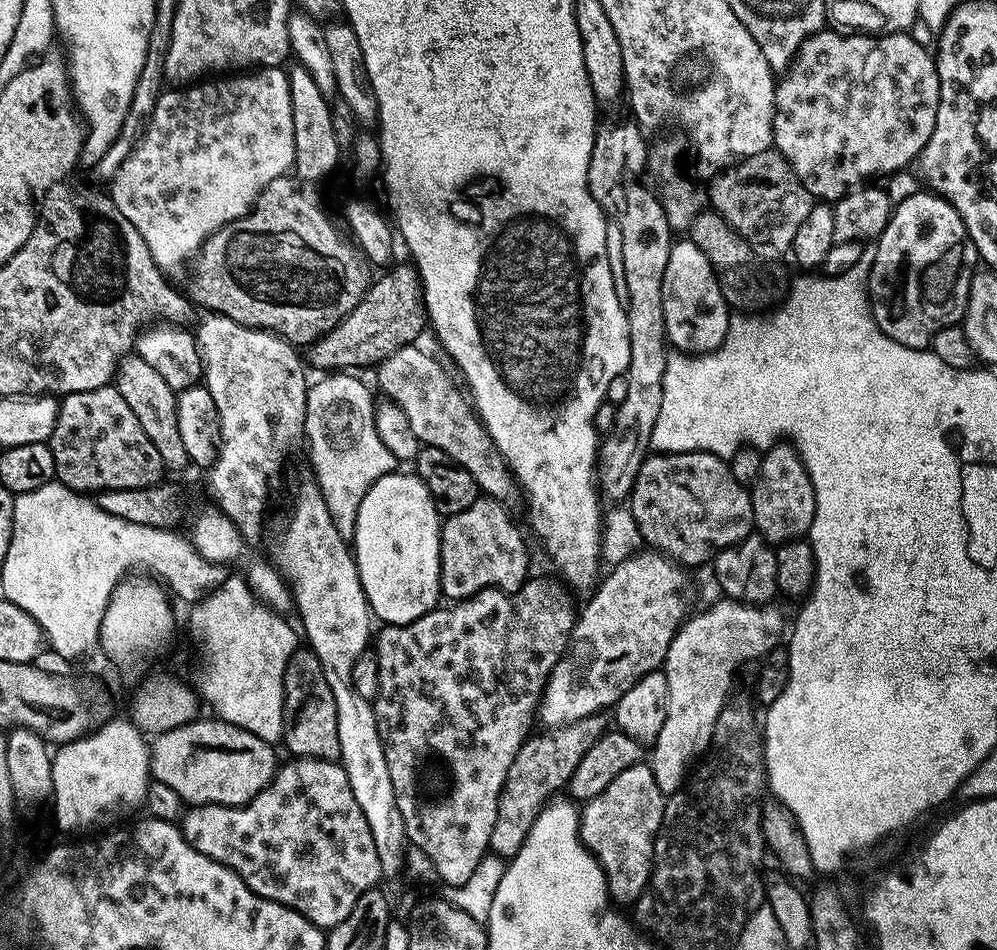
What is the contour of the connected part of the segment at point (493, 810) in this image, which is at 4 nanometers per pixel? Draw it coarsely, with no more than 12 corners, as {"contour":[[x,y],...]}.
{"contour":[[552,580],[381,627],[411,847],[489,851],[577,609]]}

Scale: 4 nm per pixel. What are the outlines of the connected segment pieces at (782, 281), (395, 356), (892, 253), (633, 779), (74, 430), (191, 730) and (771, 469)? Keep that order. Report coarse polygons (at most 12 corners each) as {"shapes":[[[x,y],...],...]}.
{"shapes":[[[716,211],[690,239],[710,262],[729,309],[760,314],[788,295],[787,266]],[[394,350],[377,386],[421,445],[446,450],[485,497],[518,485],[469,397],[434,357]],[[931,191],[875,241],[878,326],[927,349],[959,325],[976,247]],[[651,763],[579,809],[617,905],[652,873],[666,794]],[[115,385],[67,393],[48,441],[81,494],[166,469]],[[219,718],[150,744],[151,779],[188,806],[249,804],[273,745]],[[793,444],[763,453],[750,491],[755,531],[807,537],[816,495]]]}

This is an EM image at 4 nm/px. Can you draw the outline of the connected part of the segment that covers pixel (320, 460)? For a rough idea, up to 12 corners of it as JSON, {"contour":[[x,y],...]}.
{"contour":[[350,372],[309,387],[304,433],[330,518],[356,537],[398,461]]}

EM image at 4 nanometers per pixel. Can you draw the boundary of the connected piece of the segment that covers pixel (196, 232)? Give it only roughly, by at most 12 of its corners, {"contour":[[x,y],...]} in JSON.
{"contour":[[280,66],[160,93],[110,202],[172,274],[293,167]]}

